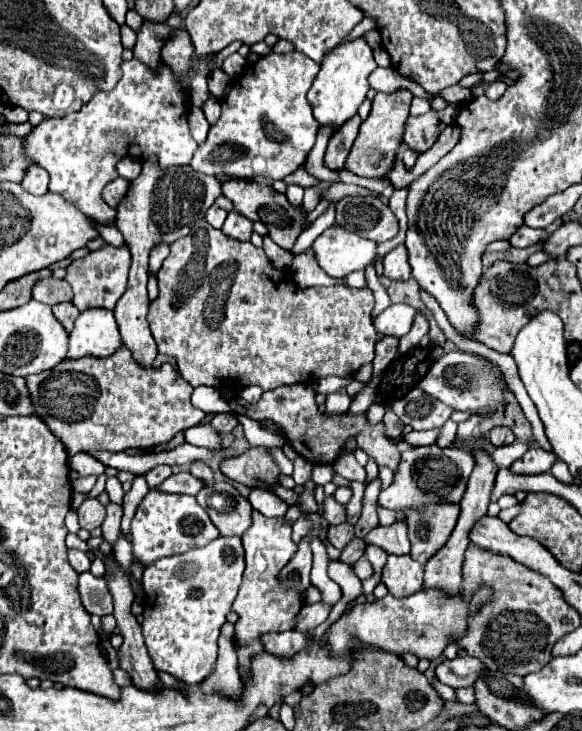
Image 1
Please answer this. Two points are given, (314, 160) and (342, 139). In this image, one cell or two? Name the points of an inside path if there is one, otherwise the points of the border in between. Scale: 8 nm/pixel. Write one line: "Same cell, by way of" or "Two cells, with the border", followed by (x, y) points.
Two cells, with the border (334, 132), (329, 140), (324, 161), (327, 168), (338, 172)

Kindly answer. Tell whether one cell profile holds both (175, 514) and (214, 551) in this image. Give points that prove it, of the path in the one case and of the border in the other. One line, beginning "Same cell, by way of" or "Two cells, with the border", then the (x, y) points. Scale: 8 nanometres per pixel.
Two cells, with the border (143, 567), (148, 566), (148, 563), (155, 562), (156, 559), (182, 554), (191, 548), (206, 546), (220, 535)

